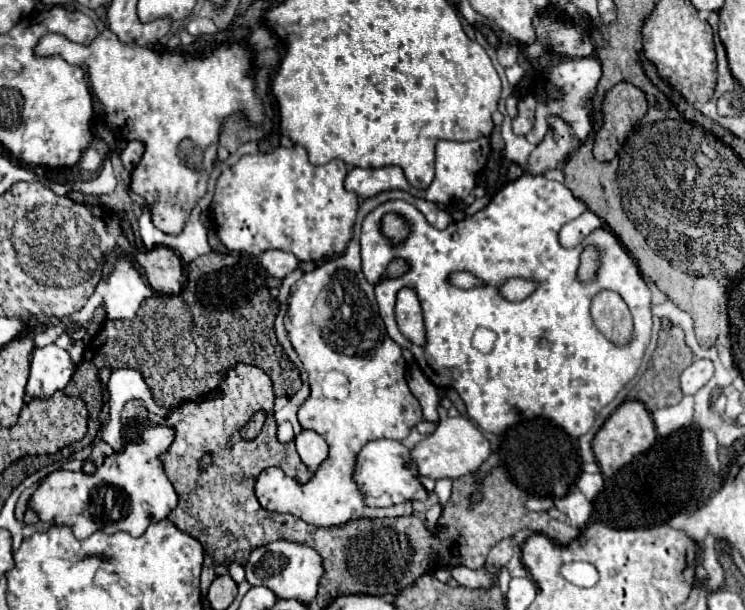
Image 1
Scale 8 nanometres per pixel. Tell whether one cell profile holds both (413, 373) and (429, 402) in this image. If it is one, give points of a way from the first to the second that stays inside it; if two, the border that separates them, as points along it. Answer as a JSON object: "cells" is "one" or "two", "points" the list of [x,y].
{"cells":"one","points":[[424,387]]}

